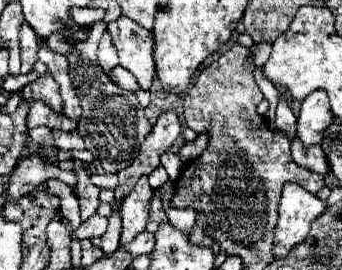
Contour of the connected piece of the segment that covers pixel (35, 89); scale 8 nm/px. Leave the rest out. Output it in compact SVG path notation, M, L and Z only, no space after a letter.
M44 74L40 76L40 80L34 80L30 82L26 88L22 88L22 96L24 100L40 100L40 102L46 102L46 106L60 114L64 110L64 102L60 98L60 92L58 92L58 84L54 82L54 78L50 74Z

